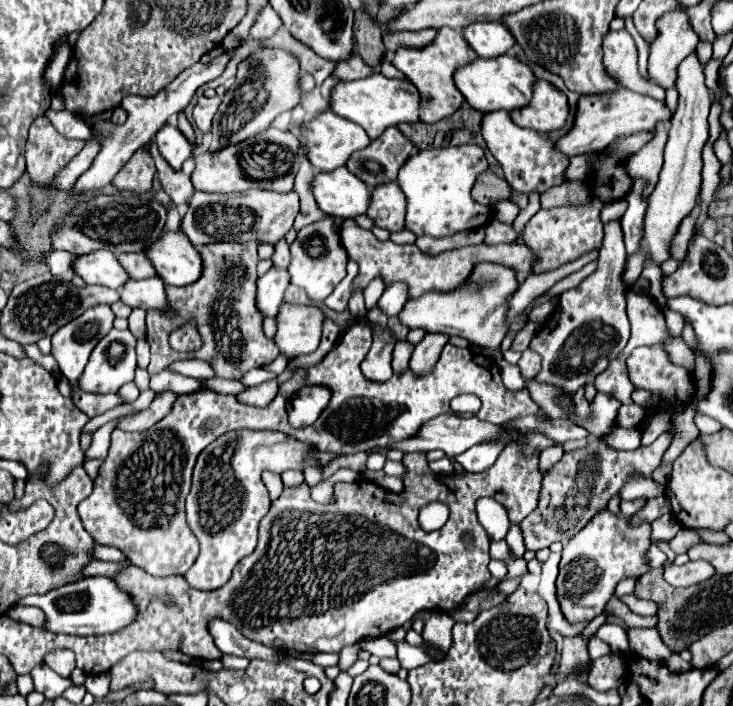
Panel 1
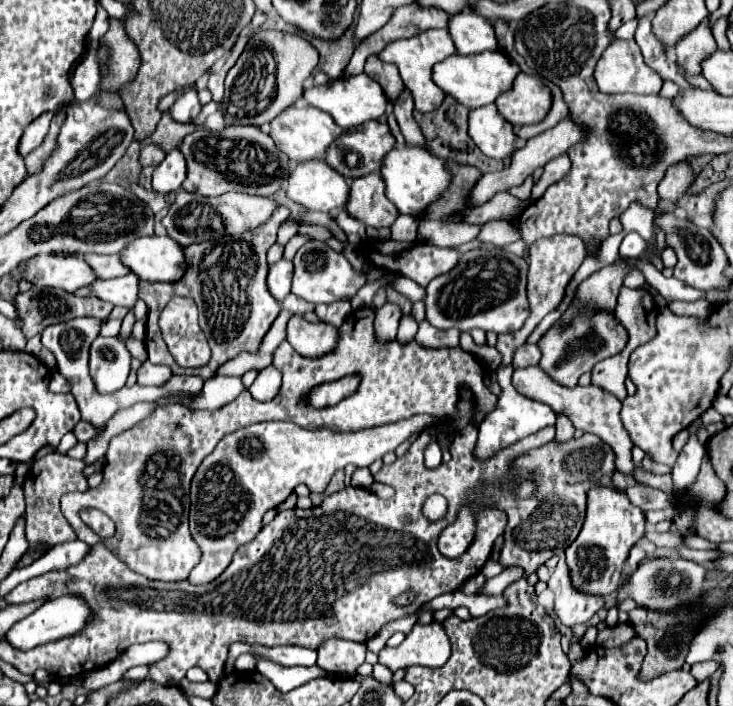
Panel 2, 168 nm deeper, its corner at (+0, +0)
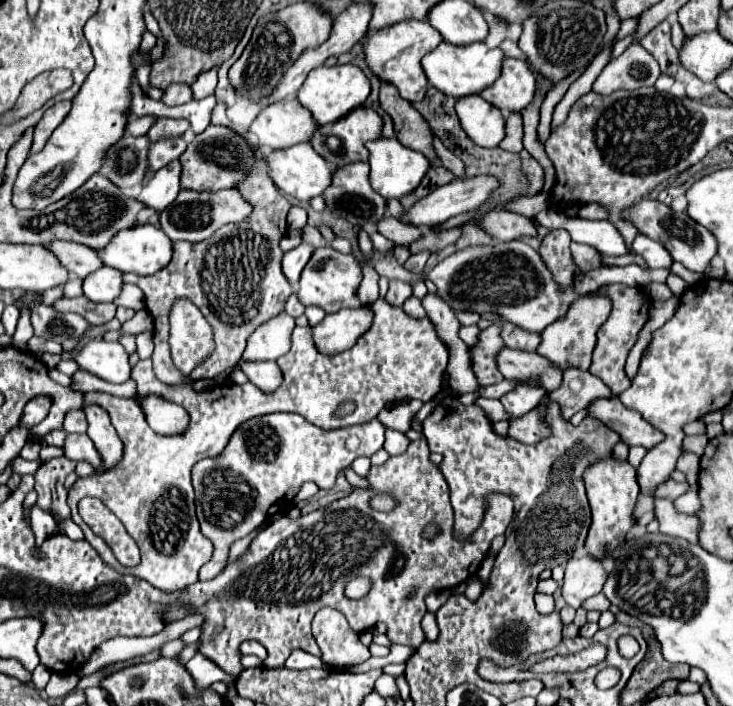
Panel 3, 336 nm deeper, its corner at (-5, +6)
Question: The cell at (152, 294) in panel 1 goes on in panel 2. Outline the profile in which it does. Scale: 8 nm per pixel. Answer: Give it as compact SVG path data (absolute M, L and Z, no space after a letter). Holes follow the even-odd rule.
M125 274L119 278L111 278L111 280L95 280L91 284L91 292L93 296L111 302L113 306L125 306L131 308L135 306L137 300L137 286L139 278L135 274Z

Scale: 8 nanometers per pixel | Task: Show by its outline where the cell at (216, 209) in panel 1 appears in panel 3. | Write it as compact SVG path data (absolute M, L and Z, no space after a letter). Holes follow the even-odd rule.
M182 190L178 194L178 200L174 200L166 210L160 214L160 224L166 236L176 240L188 240L188 242L202 242L210 238L218 228L230 222L242 222L252 212L252 204L236 190L218 190L218 192L194 192L194 190Z

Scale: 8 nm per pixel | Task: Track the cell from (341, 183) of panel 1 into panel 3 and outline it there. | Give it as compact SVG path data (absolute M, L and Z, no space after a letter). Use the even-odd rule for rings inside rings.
M298 144L298 146L290 146L284 152L282 150L274 150L266 156L266 162L270 164L270 178L272 182L288 196L300 200L300 202L310 202L316 196L322 196L324 190L330 186L332 176L334 176L334 168L330 168L330 164L312 148L312 144Z

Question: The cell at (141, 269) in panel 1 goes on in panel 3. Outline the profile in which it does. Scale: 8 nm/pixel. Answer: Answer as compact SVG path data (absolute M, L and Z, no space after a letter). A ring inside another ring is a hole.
M52 242L46 248L50 248L60 258L60 262L70 270L72 276L86 278L94 270L100 270L100 268L106 266L94 248L88 248L88 246L82 246L82 244Z

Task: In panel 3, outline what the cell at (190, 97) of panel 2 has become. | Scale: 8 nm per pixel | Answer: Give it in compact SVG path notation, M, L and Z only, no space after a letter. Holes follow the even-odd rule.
M170 84L162 96L162 102L166 106L180 106L190 100L194 100L194 94L188 84Z

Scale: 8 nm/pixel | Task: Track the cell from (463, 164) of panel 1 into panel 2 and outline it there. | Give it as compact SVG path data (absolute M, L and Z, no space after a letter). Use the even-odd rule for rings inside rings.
M419 146L393 148L381 162L381 178L385 182L385 196L397 206L399 214L419 216L431 202L435 202L441 192L449 186L451 176L445 170L447 160L433 156L429 150Z

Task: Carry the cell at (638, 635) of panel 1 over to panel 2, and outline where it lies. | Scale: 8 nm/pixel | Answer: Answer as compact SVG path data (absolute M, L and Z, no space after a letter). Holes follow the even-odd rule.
M619 624L615 628L605 628L599 632L597 636L597 644L605 646L605 648L613 648L613 646L621 646L623 642L631 640L635 636L633 628L629 628L629 624Z

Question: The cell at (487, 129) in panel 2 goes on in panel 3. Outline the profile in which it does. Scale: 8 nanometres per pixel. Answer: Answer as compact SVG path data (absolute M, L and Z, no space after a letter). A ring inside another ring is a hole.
M466 96L456 102L456 112L464 132L484 148L496 148L506 136L502 112L482 96Z

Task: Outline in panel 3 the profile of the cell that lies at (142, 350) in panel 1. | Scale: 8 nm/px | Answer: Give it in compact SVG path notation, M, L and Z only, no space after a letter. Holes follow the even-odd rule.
M126 284L126 286L122 288L120 298L116 298L114 304L116 304L116 306L126 306L126 308L140 310L140 308L144 308L144 294L142 294L142 290L138 290L134 284Z

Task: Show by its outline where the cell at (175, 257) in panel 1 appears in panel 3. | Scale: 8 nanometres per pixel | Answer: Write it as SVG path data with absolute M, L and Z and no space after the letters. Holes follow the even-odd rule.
M138 224L128 230L120 230L112 238L112 242L106 248L102 248L98 254L106 262L106 266L112 266L122 272L134 272L140 276L148 276L148 274L154 274L154 272L162 270L164 266L168 266L172 260L172 252L174 252L172 240L166 238L166 234L162 234L160 228L156 228L152 224Z

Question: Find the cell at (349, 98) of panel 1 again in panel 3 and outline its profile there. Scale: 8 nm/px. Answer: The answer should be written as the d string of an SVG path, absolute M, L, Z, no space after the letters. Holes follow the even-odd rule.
M336 64L332 68L320 66L318 70L312 70L312 74L306 78L302 88L298 90L298 100L314 114L316 122L330 124L330 122L336 122L338 118L344 118L354 108L360 108L370 96L370 90L372 90L370 80L354 64L344 64L344 66Z

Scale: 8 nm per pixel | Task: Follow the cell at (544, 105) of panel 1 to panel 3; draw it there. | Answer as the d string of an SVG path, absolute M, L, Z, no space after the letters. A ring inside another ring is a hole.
M506 58L502 78L480 94L490 104L508 112L522 112L536 96L536 74L524 60Z

